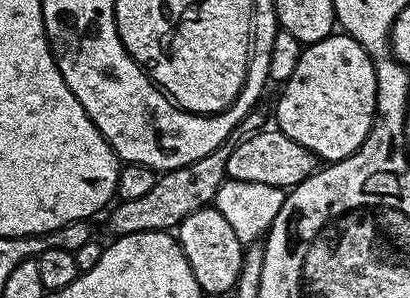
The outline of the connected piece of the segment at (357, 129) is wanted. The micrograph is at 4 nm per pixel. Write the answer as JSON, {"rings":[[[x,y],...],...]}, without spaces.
{"rings":[[[334,33],[328,35],[323,41],[318,43],[308,44],[302,50],[299,57],[299,65],[295,65],[295,73],[290,77],[285,84],[280,88],[281,100],[277,103],[277,123],[276,126],[287,137],[291,137],[295,141],[299,141],[299,145],[312,152],[313,155],[318,157],[324,162],[337,162],[346,159],[348,156],[353,155],[355,149],[359,147],[366,140],[367,133],[373,128],[375,116],[377,114],[377,82],[375,81],[375,64],[369,57],[369,52],[364,51],[359,45],[359,41],[355,41],[350,35],[344,33]]]}

